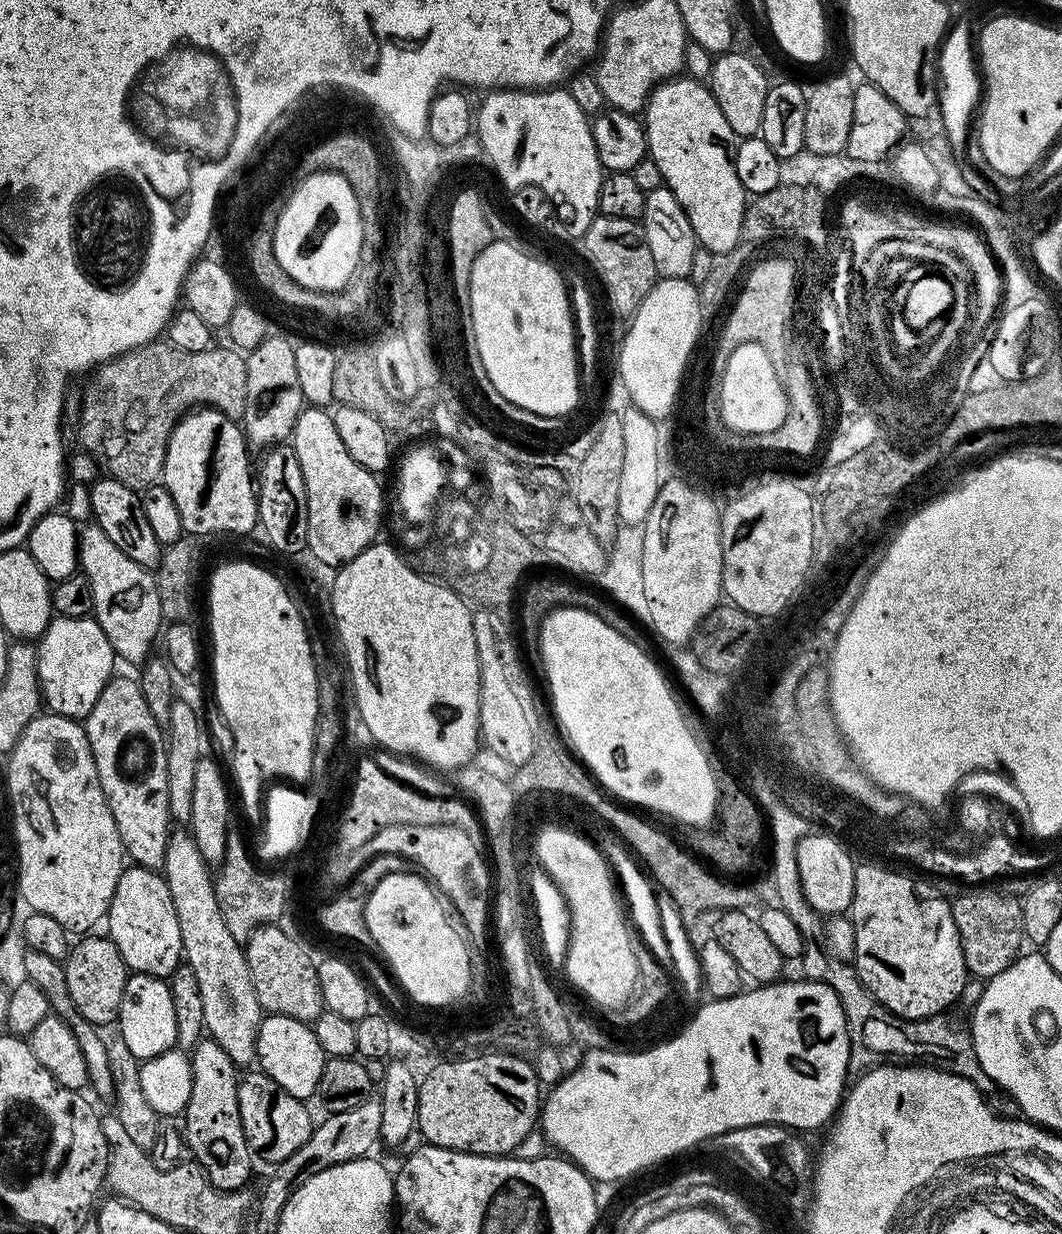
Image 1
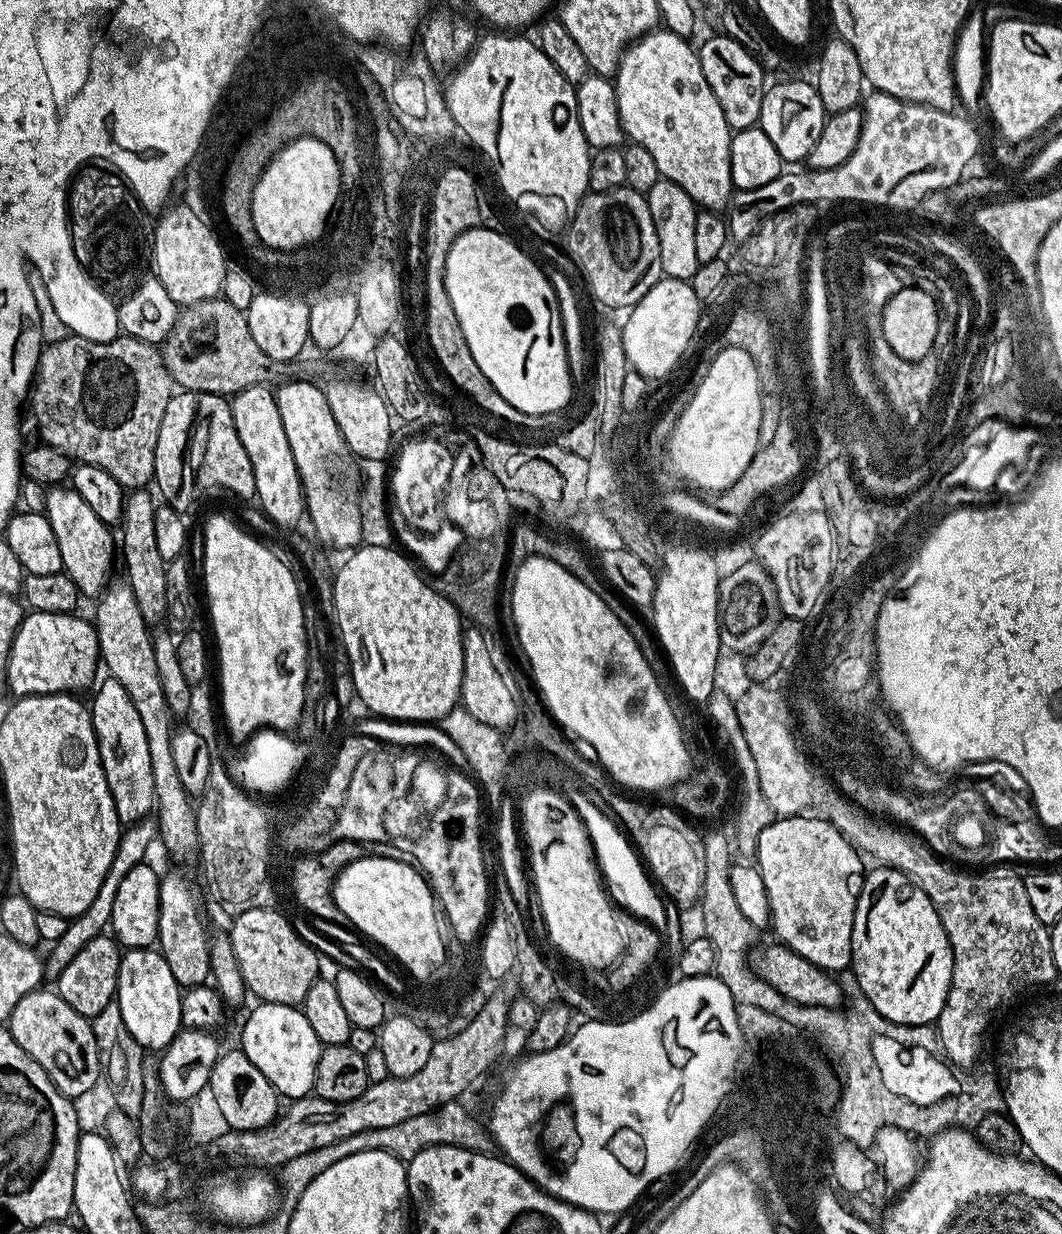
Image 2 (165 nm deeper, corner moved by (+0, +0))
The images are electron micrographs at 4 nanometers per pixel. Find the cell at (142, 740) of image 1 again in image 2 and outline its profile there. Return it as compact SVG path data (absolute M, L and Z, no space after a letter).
M102 680L99 681L100 689L99 684L95 689L96 697L90 700L92 725L96 731L106 782L114 798L114 810L121 825L129 826L151 817L156 806L154 770L150 770L150 746L146 742L142 718L138 718L138 710L134 710L134 702L130 702L130 694L122 690L117 680Z

